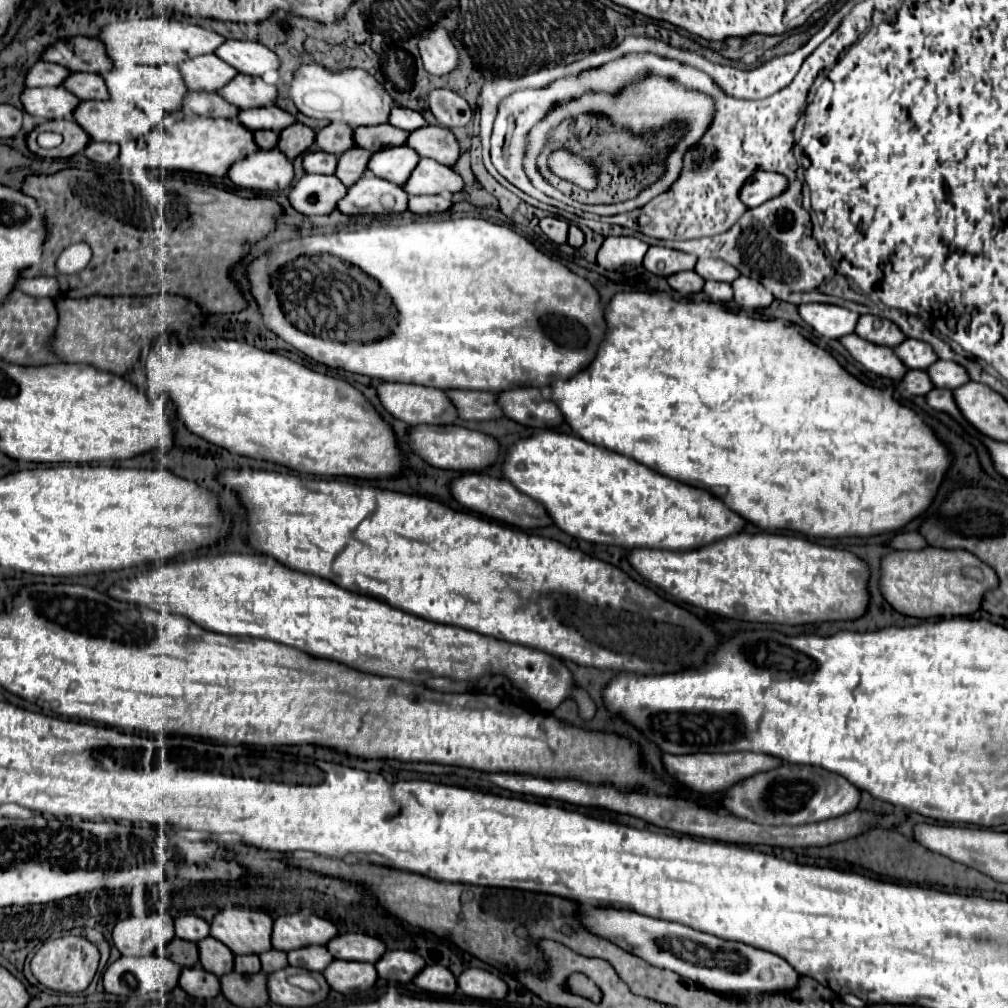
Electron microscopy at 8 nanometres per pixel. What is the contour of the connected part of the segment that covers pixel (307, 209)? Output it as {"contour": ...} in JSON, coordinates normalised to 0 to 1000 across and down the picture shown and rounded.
{"contour":[[[303,172],[289,188],[287,201],[301,213],[322,213],[334,205],[334,199],[344,191],[344,186],[332,174]]]}

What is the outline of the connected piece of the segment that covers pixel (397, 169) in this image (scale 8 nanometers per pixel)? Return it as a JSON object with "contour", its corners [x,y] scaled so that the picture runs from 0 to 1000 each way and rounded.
{"contour":[[[398,144],[370,152],[368,160],[364,162],[364,168],[374,176],[392,180],[392,184],[400,184],[414,162],[416,162],[416,154],[412,154],[408,146]]]}

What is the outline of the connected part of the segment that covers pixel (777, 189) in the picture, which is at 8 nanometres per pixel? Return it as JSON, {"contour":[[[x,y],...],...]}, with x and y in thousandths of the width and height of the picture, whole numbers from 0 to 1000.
{"contour":[[[751,170],[733,189],[733,197],[741,205],[753,205],[755,201],[767,197],[769,193],[777,191],[781,186],[781,178],[773,172]]]}

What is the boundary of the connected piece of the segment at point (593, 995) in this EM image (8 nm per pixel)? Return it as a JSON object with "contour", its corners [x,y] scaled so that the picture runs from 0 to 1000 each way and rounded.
{"contour":[[[574,965],[566,967],[566,969],[563,971],[563,979],[564,979],[566,985],[570,985],[570,987],[578,987],[578,989],[582,989],[582,991],[594,991],[594,981],[592,981],[590,975],[586,975],[580,967],[574,967]]]}

